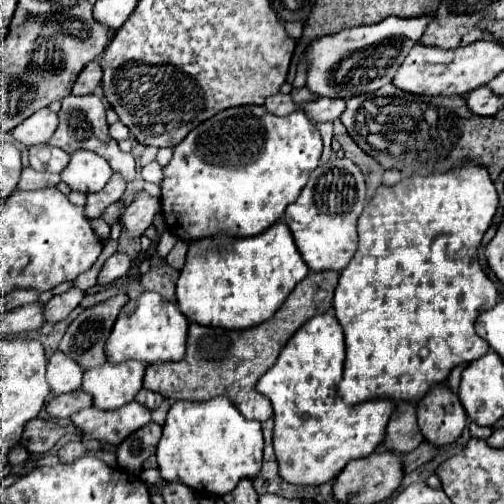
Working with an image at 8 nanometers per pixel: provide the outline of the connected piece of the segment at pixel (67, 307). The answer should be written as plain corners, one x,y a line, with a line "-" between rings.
71,287
69,291
51,297
45,303
45,321
47,323
57,323
57,321
65,319
81,303
83,295
85,295
83,291
79,291
77,287

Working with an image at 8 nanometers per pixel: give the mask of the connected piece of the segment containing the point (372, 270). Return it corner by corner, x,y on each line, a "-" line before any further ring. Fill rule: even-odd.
461,167
461,171
449,171
449,175
427,175
427,177
413,175
413,179
403,179
395,187
381,185
375,191
373,199
365,205
365,209
359,217
359,225
357,225
359,227
359,249
357,249
355,257
351,259
351,263
341,271
341,277
339,277
339,283
335,289
335,297
333,297
335,315
343,327
345,347
347,347
345,371
343,371
343,379
339,383
339,395
343,397
343,401
347,405
359,405
369,399
391,399
391,401
419,403
433,385
447,381
453,367
461,365
461,363
471,363
489,351
489,343
485,343
485,339
481,339
475,333
473,325
475,325
475,319
479,313
489,311
497,303
497,289
481,271
481,265
477,259
477,247
479,247
485,231
491,225
491,219
497,211
497,203
499,203
497,191
495,191
495,185
493,185
489,173
485,171
485,167
-
421,347
429,349
429,355
425,359
421,359
417,355

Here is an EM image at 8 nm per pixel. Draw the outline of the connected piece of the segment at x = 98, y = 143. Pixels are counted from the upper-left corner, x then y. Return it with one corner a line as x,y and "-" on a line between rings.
67,95
63,99
61,111
59,111
59,127
55,131
55,135
51,137
51,145
59,147
67,153
75,153
79,149
87,149
93,151
97,155
101,155
103,159
107,159
107,163
111,165
111,169
115,173
119,173
127,183
135,179
137,167
135,167
135,159
131,153
123,153
117,145
117,141
109,135
109,125
105,121
105,103
97,97
97,95
83,95
83,97
75,97
75,95

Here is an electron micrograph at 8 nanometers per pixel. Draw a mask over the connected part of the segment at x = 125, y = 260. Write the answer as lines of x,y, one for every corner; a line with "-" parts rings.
115,253
115,255
111,255
111,257
105,261
105,265
101,267
99,277
97,277
97,283
99,283
99,285
109,285
109,283
113,283
115,279
127,275
129,267
131,267
129,257
123,255
123,253

